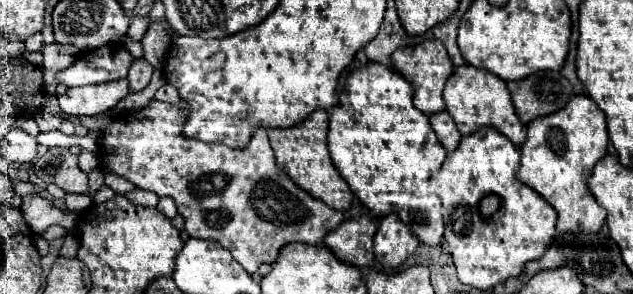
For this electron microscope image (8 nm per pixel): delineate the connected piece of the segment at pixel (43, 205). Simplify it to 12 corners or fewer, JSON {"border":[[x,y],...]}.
{"border":[[25,196],[25,222],[37,234],[53,224],[75,228],[75,214],[41,196]]}

